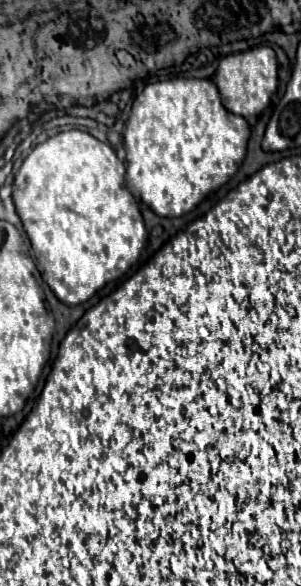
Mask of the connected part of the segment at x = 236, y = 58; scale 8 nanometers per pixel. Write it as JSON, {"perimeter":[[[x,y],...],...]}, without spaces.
{"perimeter":[[[268,45],[257,46],[244,52],[237,52],[220,59],[218,71],[214,75],[214,83],[218,85],[218,91],[222,95],[222,103],[228,111],[250,117],[260,115],[268,103],[270,97],[278,87],[278,59],[272,47]]]}

